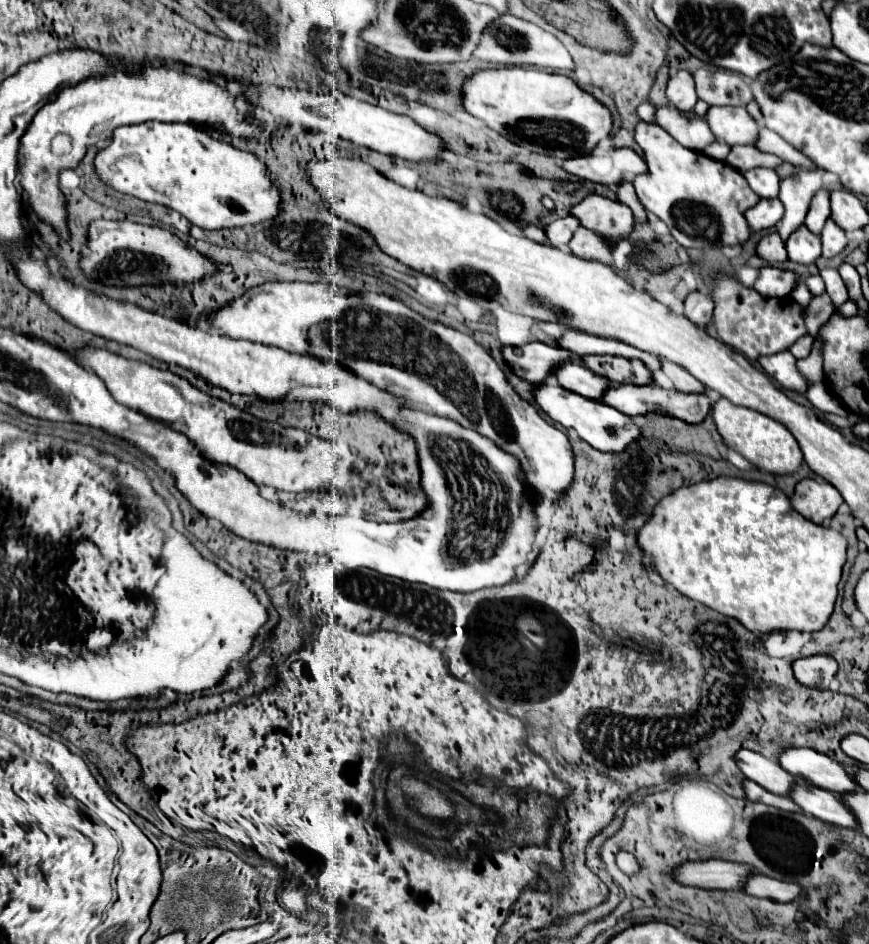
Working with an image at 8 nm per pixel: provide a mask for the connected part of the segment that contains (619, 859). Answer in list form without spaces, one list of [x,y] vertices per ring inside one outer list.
[[[620,850],[620,852],[616,854],[616,864],[618,864],[618,868],[620,868],[624,874],[628,874],[628,876],[640,872],[640,864],[636,862],[634,854],[628,854],[628,852],[624,852],[624,850]]]

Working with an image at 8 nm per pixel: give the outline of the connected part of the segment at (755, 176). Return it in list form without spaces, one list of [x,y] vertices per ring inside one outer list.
[[[752,168],[744,172],[744,178],[748,180],[750,188],[760,196],[760,198],[778,198],[780,192],[780,178],[776,170],[772,168]]]

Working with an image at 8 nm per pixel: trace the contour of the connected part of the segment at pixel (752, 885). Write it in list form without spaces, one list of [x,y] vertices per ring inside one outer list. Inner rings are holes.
[[[756,874],[756,878],[748,882],[748,890],[744,892],[756,898],[770,898],[770,900],[780,902],[780,900],[794,900],[800,890],[796,884],[788,884],[788,882],[780,882],[780,880],[772,880],[768,876]]]

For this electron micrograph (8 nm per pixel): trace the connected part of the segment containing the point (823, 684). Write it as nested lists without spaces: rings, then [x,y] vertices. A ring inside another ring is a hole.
[[[816,654],[816,656],[806,656],[806,658],[798,658],[794,664],[794,676],[798,682],[802,682],[804,686],[810,688],[820,688],[826,690],[830,686],[832,676],[838,670],[838,662],[828,656],[828,654]]]

